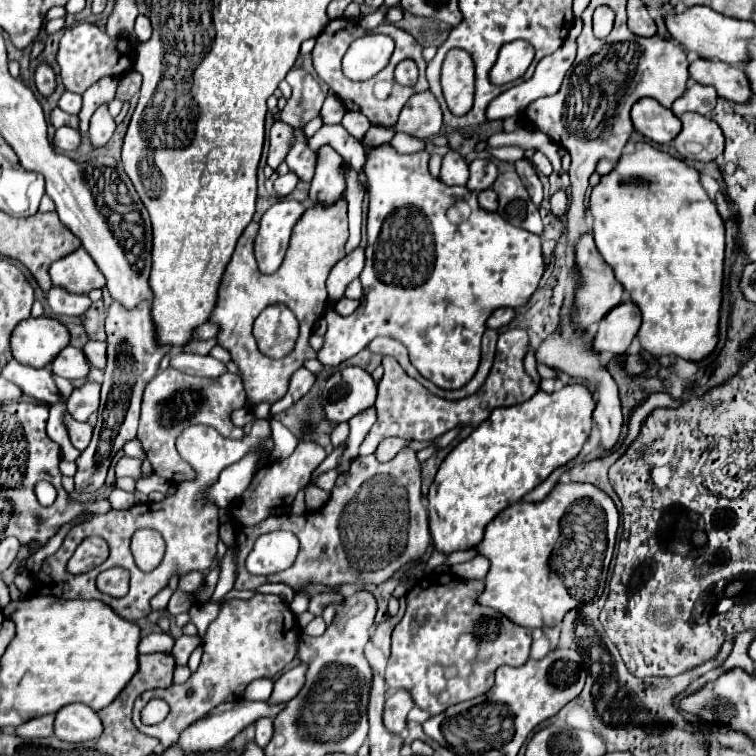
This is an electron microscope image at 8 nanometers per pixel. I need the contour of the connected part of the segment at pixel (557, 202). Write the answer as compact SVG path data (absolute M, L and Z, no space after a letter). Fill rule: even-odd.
M565 189L555 191L555 193L551 195L551 211L553 211L557 217L561 217L561 215L567 211L567 207L569 207L569 195L567 195L567 191L565 191Z

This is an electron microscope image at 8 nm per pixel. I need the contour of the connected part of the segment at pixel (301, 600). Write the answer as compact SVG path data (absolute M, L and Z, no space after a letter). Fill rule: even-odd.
M299 591L299 593L295 593L295 597L293 597L293 601L289 603L289 607L293 609L293 613L295 615L299 615L299 613L303 613L303 611L307 611L307 605L309 605L309 593L307 591Z

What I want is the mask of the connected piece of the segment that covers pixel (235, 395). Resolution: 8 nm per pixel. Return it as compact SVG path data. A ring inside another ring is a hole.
M173 367L157 373L157 377L151 379L145 387L143 403L141 403L139 433L137 433L137 439L141 441L147 453L147 461L153 467L153 473L163 477L171 485L179 485L183 481L195 479L193 467L187 461L183 461L181 455L177 453L175 439L181 435L185 427L197 425L197 423L217 429L223 437L239 439L243 437L243 429L231 423L231 413L235 409L241 409L243 405L247 405L247 393L245 393L243 381L233 373L225 373L217 379L193 377Z

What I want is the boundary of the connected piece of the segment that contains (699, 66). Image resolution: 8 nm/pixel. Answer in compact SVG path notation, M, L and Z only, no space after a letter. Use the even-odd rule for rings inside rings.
M699 59L691 63L691 79L695 79L701 85L715 87L719 97L739 105L753 99L749 79L739 65Z

